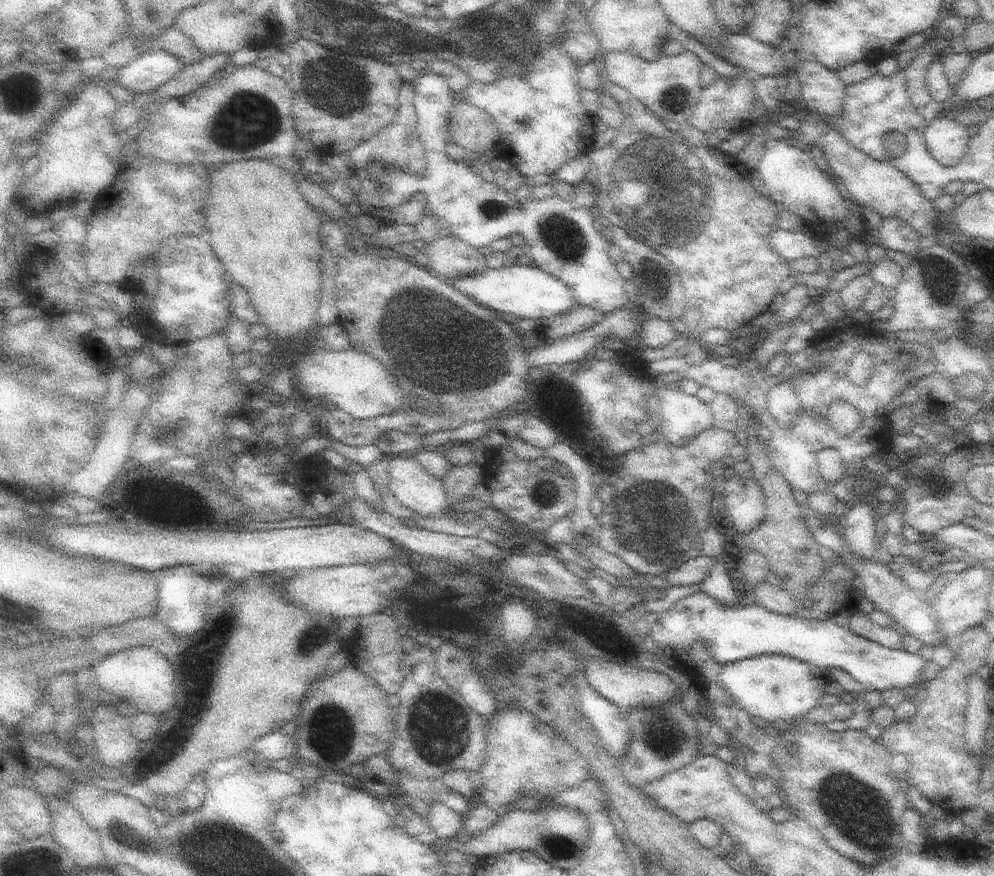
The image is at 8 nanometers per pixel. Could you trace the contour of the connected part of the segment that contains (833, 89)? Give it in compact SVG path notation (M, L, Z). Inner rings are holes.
M796 61L795 73L802 84L800 102L813 112L826 116L840 116L844 112L846 84L838 78L837 71L819 62Z

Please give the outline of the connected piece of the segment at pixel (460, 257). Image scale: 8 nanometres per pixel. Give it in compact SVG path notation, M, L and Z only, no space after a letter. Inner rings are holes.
M443 233L432 244L425 243L422 252L430 260L430 270L448 282L458 276L476 276L487 267L478 248L450 234Z

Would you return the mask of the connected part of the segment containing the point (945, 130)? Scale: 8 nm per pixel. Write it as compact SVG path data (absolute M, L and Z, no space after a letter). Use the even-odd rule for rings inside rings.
M936 117L924 131L928 152L943 167L955 167L962 162L970 146L967 128L952 118Z

